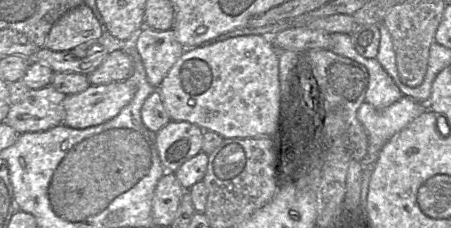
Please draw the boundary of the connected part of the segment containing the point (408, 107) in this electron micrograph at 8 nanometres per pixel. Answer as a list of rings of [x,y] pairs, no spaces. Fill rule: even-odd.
[[[405,96],[391,106],[380,110],[363,102],[357,111],[357,117],[368,139],[368,153],[364,164],[374,167],[383,146],[426,109],[428,109],[427,104],[418,103]]]

